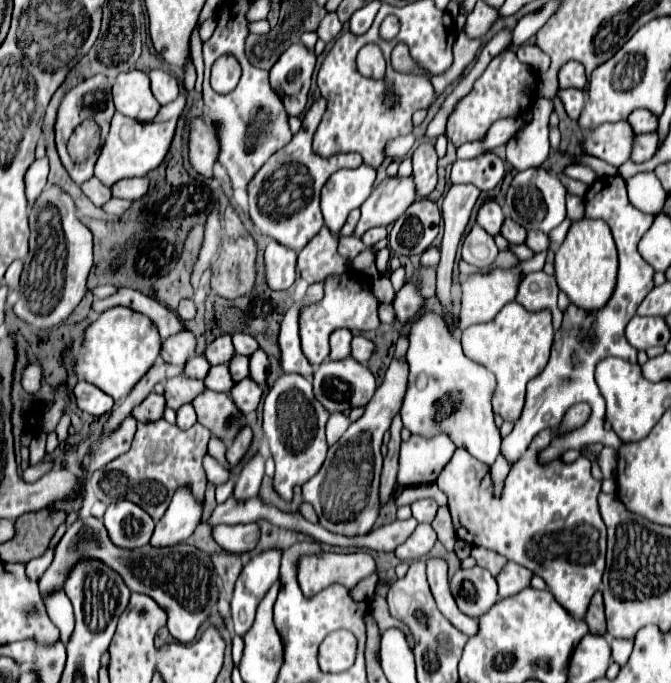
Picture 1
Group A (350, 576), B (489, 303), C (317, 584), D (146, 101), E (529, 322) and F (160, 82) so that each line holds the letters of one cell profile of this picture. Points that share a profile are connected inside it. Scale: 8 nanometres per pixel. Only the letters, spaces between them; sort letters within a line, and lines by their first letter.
A C
B
D
E
F

